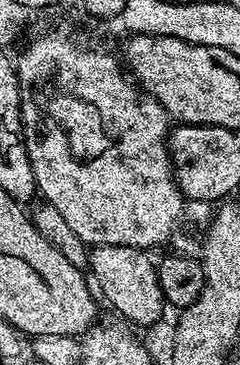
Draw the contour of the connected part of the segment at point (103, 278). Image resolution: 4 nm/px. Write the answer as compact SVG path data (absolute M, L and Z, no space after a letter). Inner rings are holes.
M94 246L88 251L88 267L95 289L133 327L152 326L166 311L164 293L158 280L157 263L151 253L133 246Z

